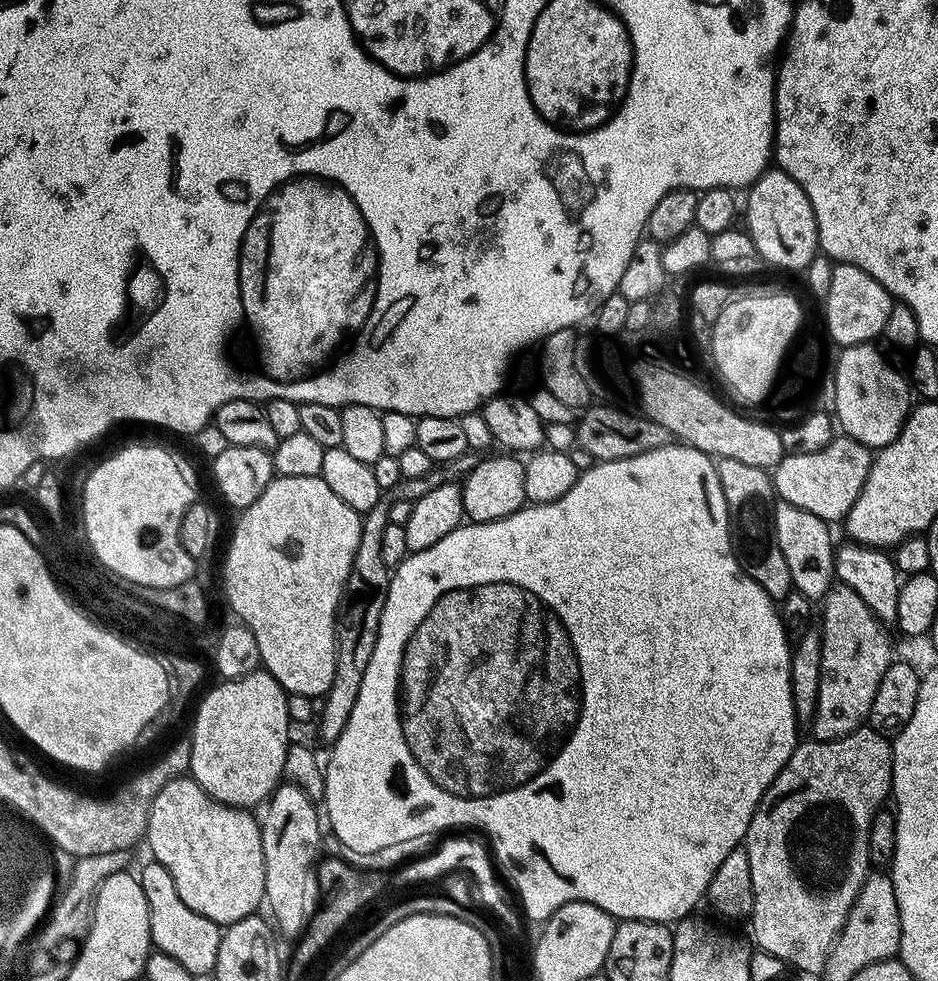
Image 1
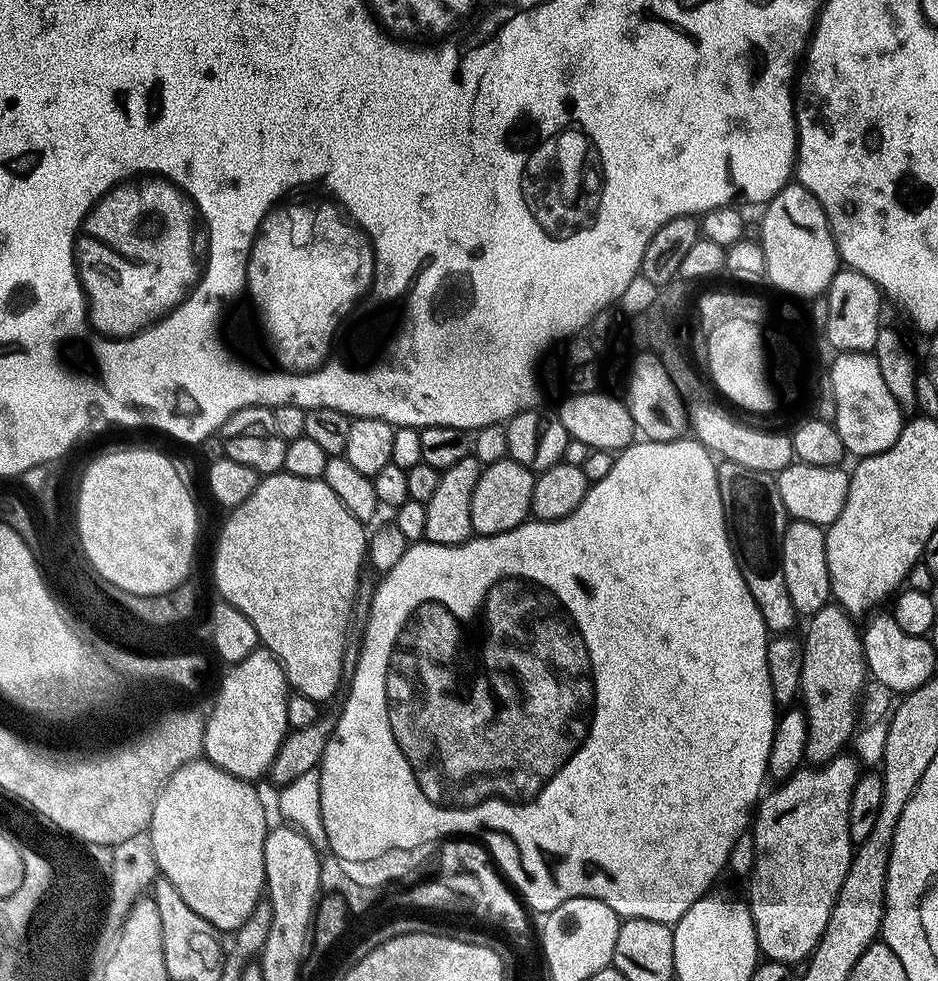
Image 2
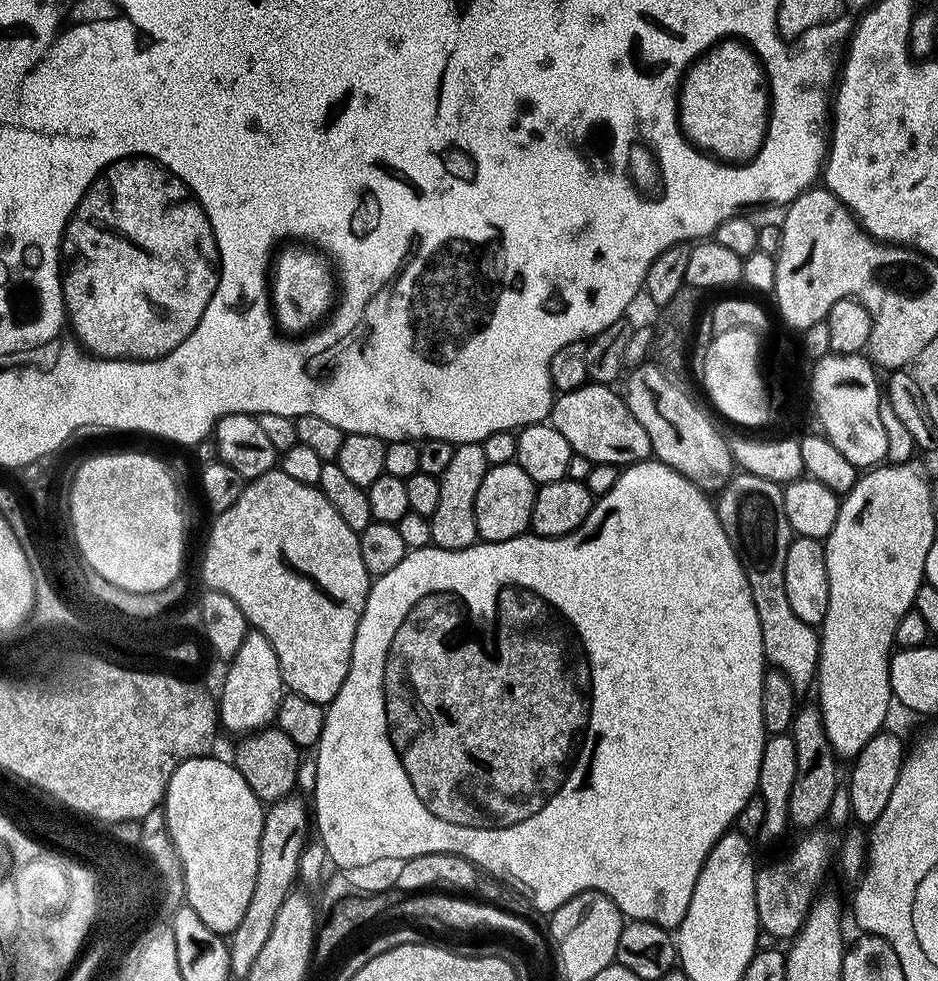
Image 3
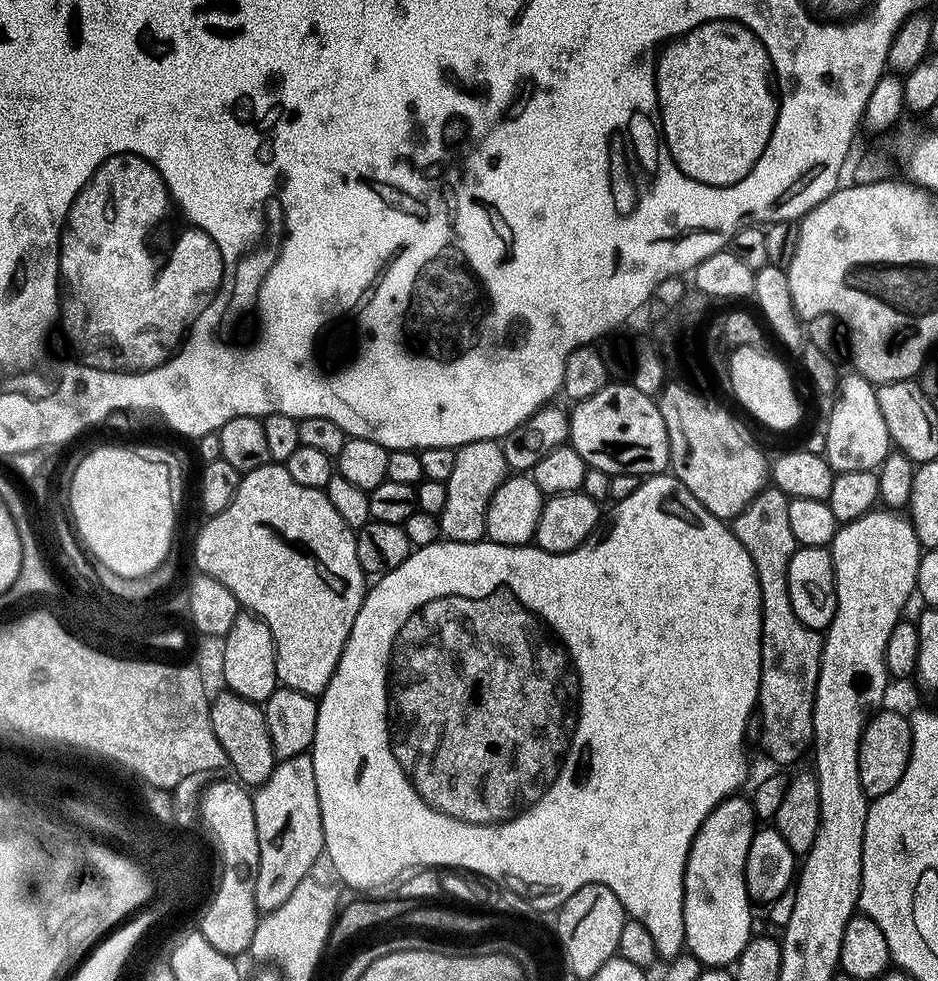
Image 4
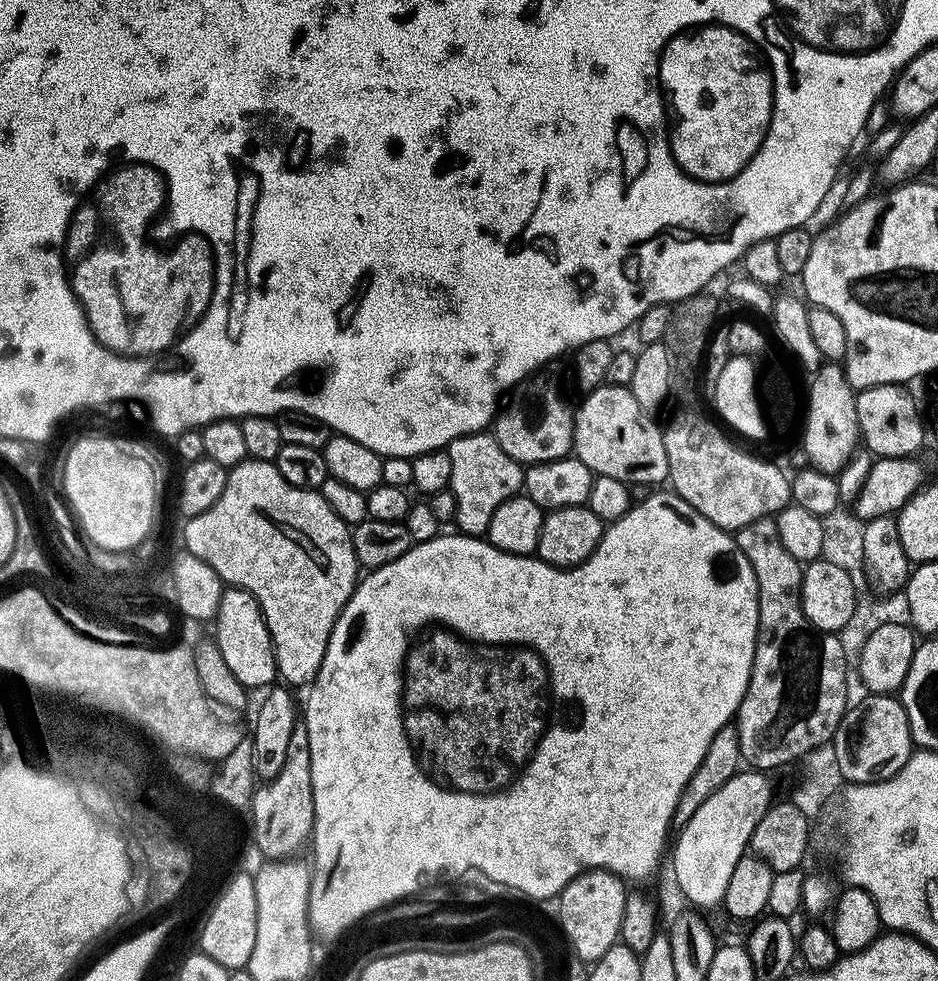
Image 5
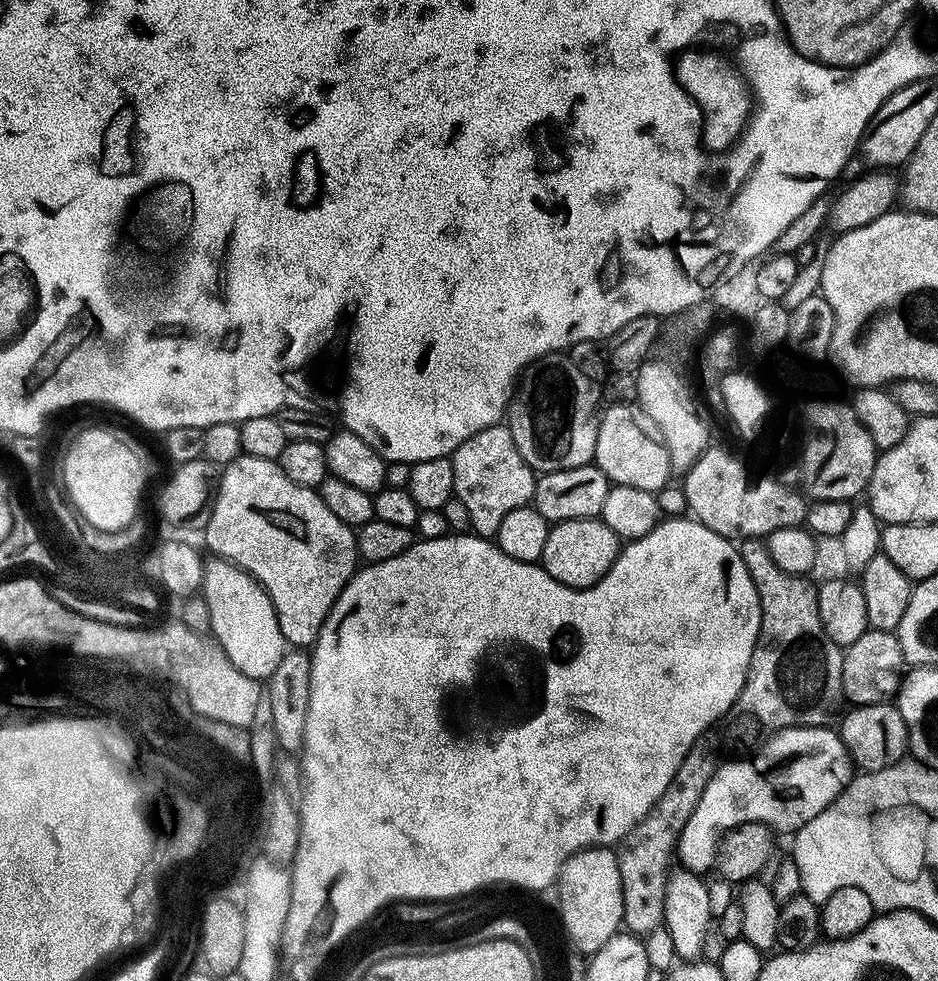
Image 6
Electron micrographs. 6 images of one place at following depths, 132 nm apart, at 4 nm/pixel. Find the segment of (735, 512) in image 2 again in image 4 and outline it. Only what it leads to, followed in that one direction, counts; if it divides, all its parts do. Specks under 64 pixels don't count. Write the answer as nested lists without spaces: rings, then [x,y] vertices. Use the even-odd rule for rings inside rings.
[[[766,486],[757,494],[731,521],[732,533],[742,542],[746,554],[750,554],[750,562],[754,562],[754,570],[758,578],[760,591],[760,694],[758,697],[758,713],[762,730],[759,743],[764,744],[764,752],[776,764],[792,764],[805,751],[809,751],[814,730],[814,702],[816,687],[820,673],[820,659],[824,649],[821,633],[807,628],[794,614],[794,606],[790,606],[790,586],[788,571],[790,558],[798,547],[793,532],[790,530],[790,497],[775,486]]]

